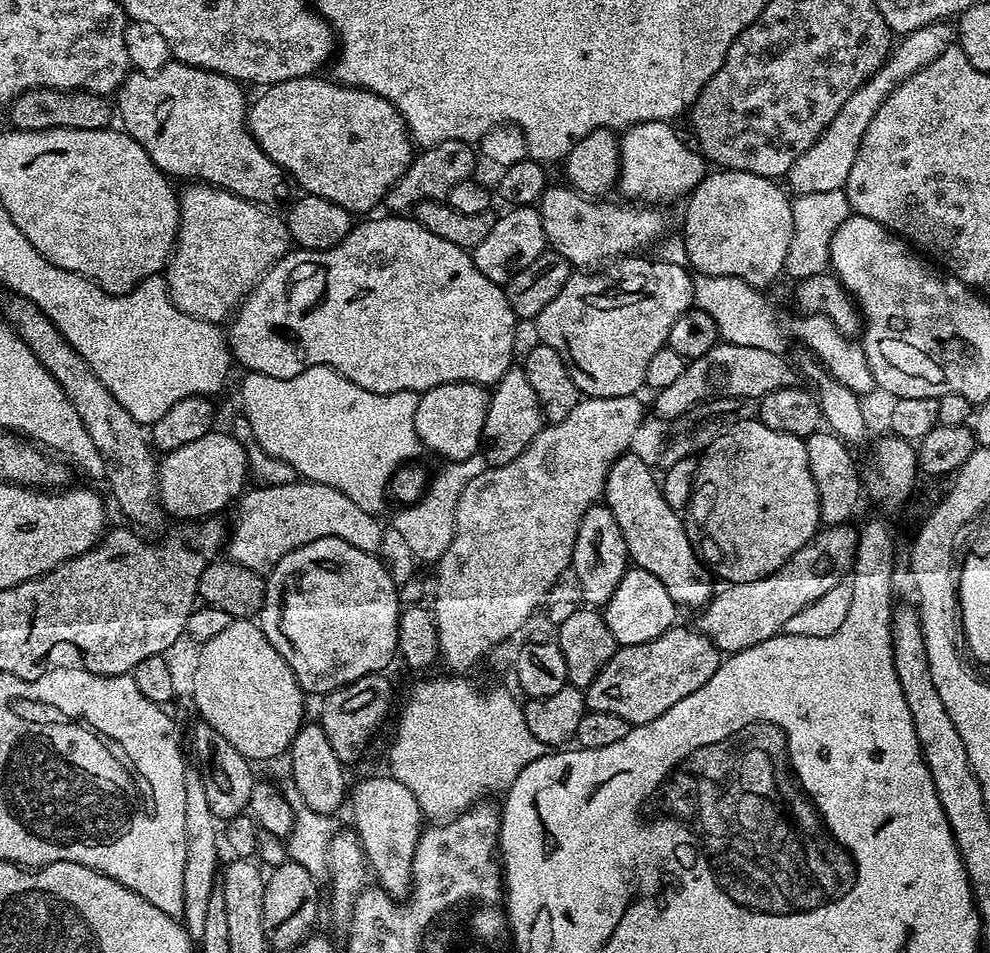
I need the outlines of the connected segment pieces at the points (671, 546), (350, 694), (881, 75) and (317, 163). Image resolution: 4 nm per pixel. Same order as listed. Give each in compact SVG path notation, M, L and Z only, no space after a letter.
M636 450L625 452L613 462L604 483L602 500L614 514L618 530L622 530L622 538L626 538L629 561L635 567L654 574L654 578L666 586L666 591L676 605L681 609L699 610L712 599L713 573L698 555L690 532L688 537L680 521L681 513L666 502L657 473L655 476L648 469L647 462Z
M384 674L367 676L357 684L349 684L344 691L330 692L323 697L324 709L320 712L318 723L340 760L351 762L358 759L375 738L376 731L383 726L392 708L392 684L386 677Z
M937 22L907 33L901 39L904 41L901 44L899 41L893 47L884 65L857 92L846 98L834 122L826 126L826 130L812 143L810 150L802 153L788 172L786 184L789 184L787 187L796 196L843 189L846 178L850 178L850 166L854 166L854 158L858 158L860 143L866 134L866 126L870 126L870 118L878 114L878 106L882 106L882 102L903 80L910 78L910 74L914 74L922 66L934 62L934 58L938 58L938 54L942 54L942 50L953 43L954 28L950 25L948 22Z
M323 75L303 76L302 78L290 78L286 82L278 82L277 84L269 84L263 89L264 92L255 101L254 99L248 106L248 129L252 137L258 142L258 146L262 146L262 150L272 161L278 166L284 168L285 173L293 181L296 180L304 187L303 191L310 196L321 196L330 202L334 202L338 206L342 206L346 211L353 214L368 214L375 204L379 205L385 194L392 189L398 182L398 178L402 178L402 174L406 174L406 170L412 164L414 155L414 141L408 134L408 127L402 118L402 114L394 107L389 100L382 98L378 94L374 94L365 88L350 88L347 84L337 82L335 79L327 78L323 80Z

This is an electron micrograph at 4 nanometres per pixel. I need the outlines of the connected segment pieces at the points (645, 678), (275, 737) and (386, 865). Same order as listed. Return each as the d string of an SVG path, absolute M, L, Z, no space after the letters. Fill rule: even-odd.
M680 627L669 628L648 644L625 644L617 647L614 658L606 662L602 674L598 674L598 678L594 678L594 682L587 688L587 707L602 714L618 714L618 718L626 718L629 726L635 726L666 714L666 710L670 710L674 702L682 702L686 694L694 694L694 690L706 686L706 682L710 682L710 678L714 678L720 668L722 653L714 646L714 642L710 642L710 638L703 636L695 627Z
M236 618L226 630L222 630L210 642L199 645L196 656L196 669L192 672L192 700L200 711L199 719L209 724L238 754L245 756L250 762L256 760L272 760L289 751L292 739L296 737L305 723L304 699L306 693L301 688L294 670L274 650L270 638L261 630L259 623L252 618Z
M383 774L384 776L372 776L369 780L358 785L356 789L351 789L350 800L356 805L352 808L352 820L354 831L360 837L360 845L364 847L364 854L368 858L369 869L378 879L379 887L389 892L391 896L404 898L409 895L412 889L412 859L414 858L414 850L416 849L415 839L409 838L404 840L404 812L413 812L414 814L421 811L418 802L414 798L414 794L406 786L402 786L402 782L398 782L395 776L391 774Z

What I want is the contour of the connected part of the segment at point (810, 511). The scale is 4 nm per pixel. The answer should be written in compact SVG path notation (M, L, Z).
M758 418L740 420L733 428L725 427L699 457L696 484L686 512L696 523L699 555L719 579L721 576L724 582L733 584L754 582L777 572L821 527L818 490L814 486L814 474L810 474L810 458L806 458L804 440L794 434L770 430L770 426Z

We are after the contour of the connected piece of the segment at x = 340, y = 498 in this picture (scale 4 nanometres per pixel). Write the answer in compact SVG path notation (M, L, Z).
M297 478L293 484L286 486L256 486L241 495L236 508L236 521L230 524L230 535L226 540L226 556L246 566L246 570L254 570L261 574L271 572L286 554L301 548L303 544L314 542L318 538L338 538L342 542L350 542L350 546L358 546L363 552L379 553L380 543L384 540L384 532L380 529L377 517L373 513L362 510L355 502L350 502L346 494L334 490L325 484L316 484L313 480Z

